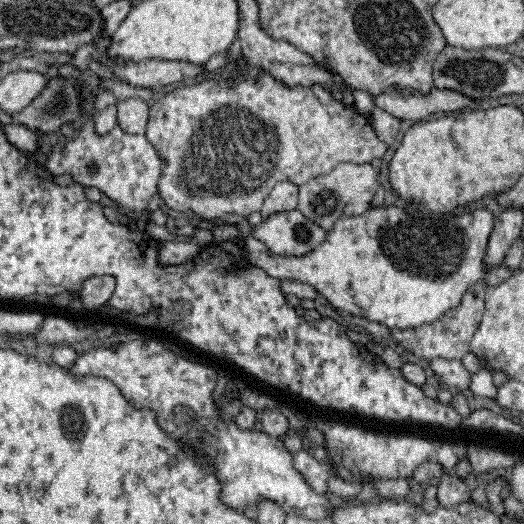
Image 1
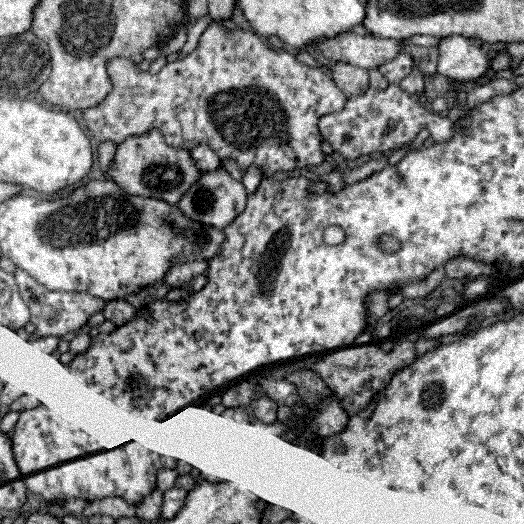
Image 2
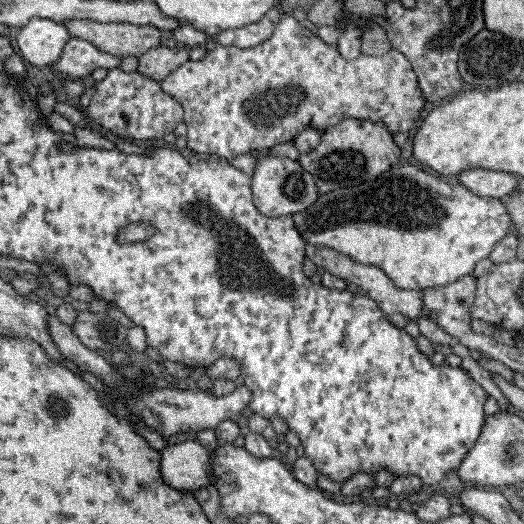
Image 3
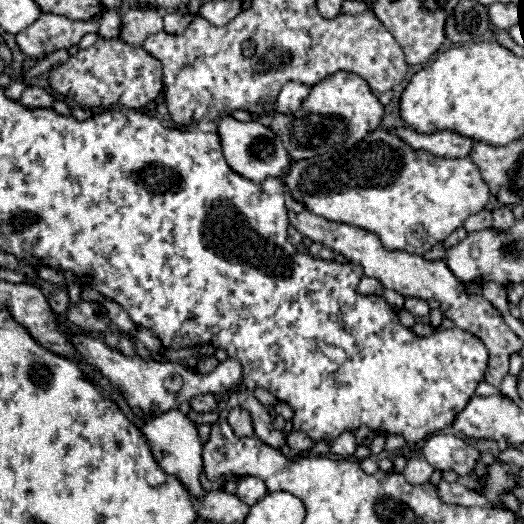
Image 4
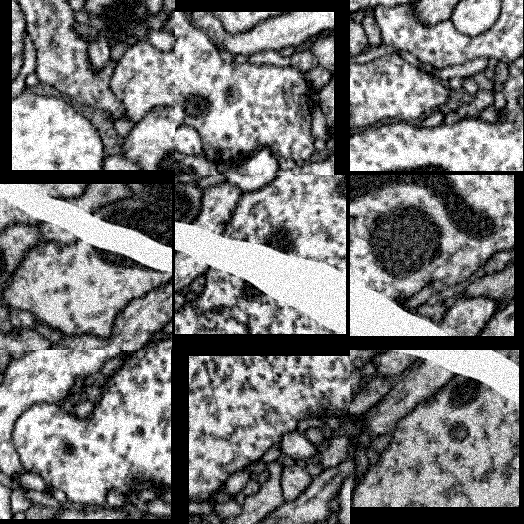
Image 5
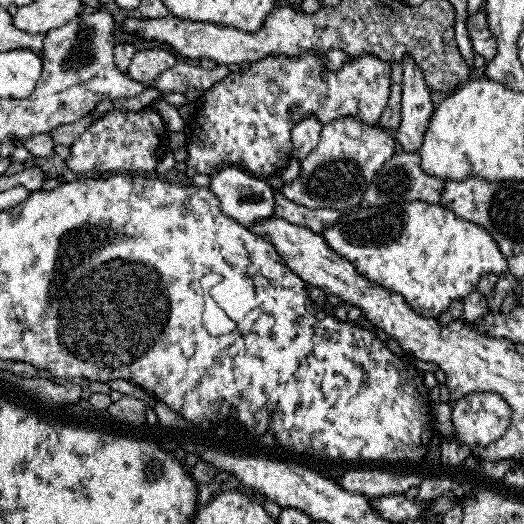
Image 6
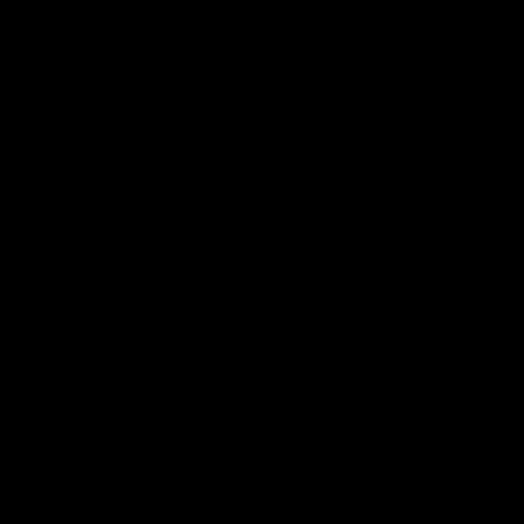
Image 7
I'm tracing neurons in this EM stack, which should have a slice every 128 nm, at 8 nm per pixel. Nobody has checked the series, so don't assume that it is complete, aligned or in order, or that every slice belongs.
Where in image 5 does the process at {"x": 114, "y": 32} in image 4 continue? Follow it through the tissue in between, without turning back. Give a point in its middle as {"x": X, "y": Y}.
{"x": 371, "y": 29}

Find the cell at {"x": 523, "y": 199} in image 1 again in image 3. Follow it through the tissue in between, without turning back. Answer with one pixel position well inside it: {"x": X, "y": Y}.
{"x": 493, "y": 185}

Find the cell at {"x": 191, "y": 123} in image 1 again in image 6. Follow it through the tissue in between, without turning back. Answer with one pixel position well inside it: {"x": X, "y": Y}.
{"x": 248, "y": 119}

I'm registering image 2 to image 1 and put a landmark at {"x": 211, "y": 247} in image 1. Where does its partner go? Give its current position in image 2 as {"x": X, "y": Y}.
{"x": 281, "y": 214}

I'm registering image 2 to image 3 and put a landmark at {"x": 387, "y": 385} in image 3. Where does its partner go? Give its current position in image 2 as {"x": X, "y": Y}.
{"x": 117, "y": 394}

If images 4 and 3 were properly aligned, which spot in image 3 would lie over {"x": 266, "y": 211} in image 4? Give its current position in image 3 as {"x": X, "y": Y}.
{"x": 285, "y": 244}

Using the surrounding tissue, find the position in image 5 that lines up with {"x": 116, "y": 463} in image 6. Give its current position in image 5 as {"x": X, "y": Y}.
{"x": 435, "y": 462}

